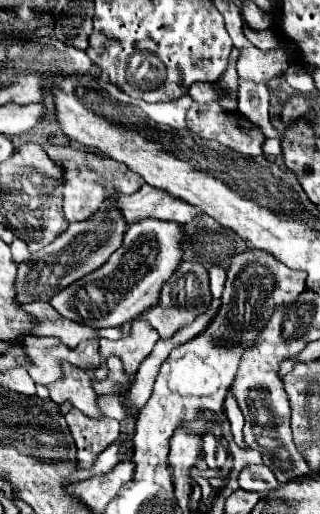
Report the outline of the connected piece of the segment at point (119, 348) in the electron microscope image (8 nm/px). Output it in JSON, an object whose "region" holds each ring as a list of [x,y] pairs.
{"region":[[[133,321],[127,337],[119,341],[101,339],[99,349],[103,359],[107,359],[109,355],[117,355],[123,361],[127,373],[135,373],[139,363],[151,353],[157,339],[159,335],[157,331],[153,331],[151,325],[145,325],[145,321]]]}

